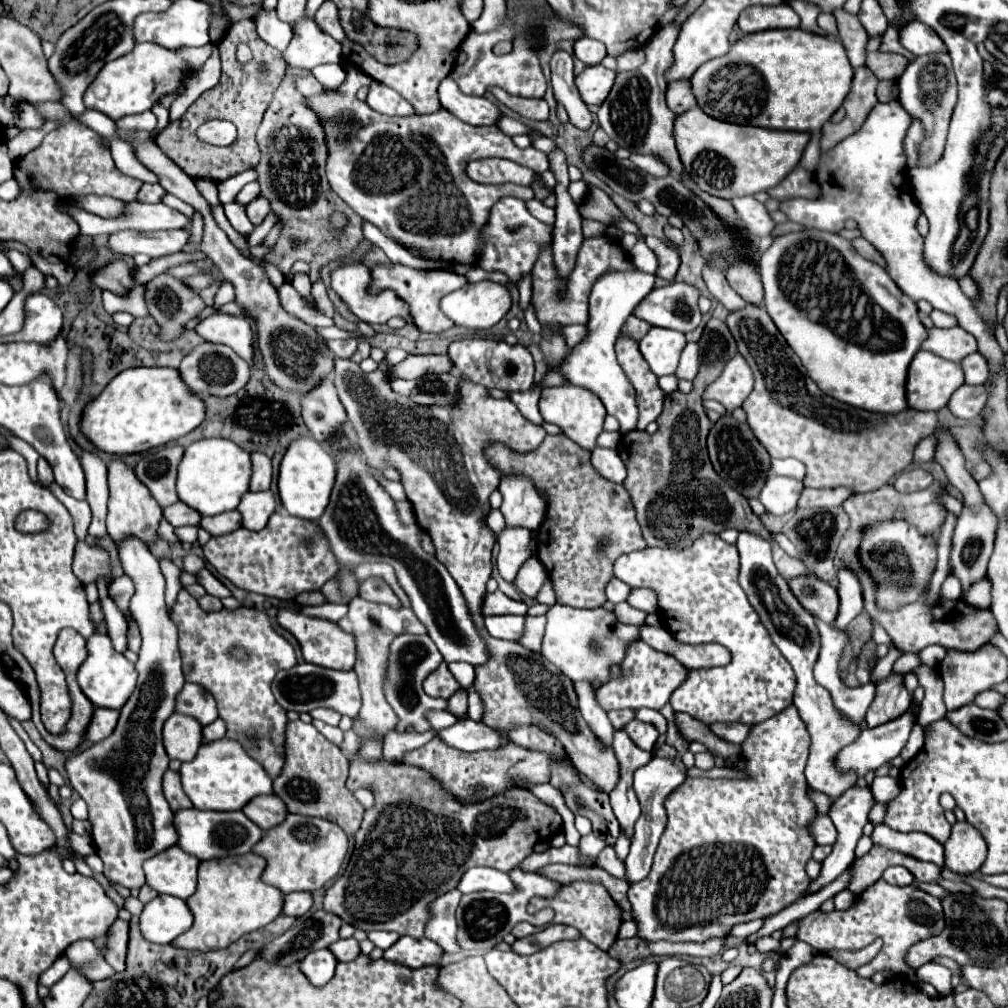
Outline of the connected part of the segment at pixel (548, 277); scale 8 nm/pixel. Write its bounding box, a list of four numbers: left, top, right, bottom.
[531,234,635,326]

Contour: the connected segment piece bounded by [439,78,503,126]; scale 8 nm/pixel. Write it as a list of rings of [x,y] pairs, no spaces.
[[[445,78],[439,84],[439,100],[443,108],[451,110],[459,120],[471,126],[497,124],[497,120],[503,116],[501,110],[495,106],[495,102],[487,100],[485,96],[479,98],[479,96],[461,94],[451,78]]]

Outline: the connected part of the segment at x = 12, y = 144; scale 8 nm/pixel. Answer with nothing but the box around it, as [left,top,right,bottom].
[7,126,47,162]

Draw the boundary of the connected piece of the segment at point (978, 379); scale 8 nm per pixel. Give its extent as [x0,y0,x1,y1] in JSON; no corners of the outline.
[961,352,989,384]

